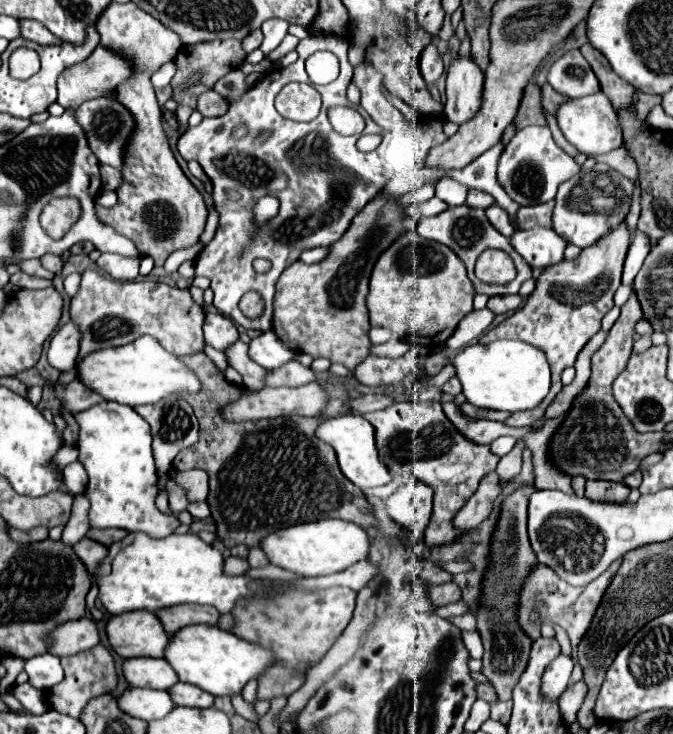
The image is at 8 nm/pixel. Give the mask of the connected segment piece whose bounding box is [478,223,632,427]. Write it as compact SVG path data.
M620 223L614 227L608 235L592 243L590 247L584 247L582 253L572 261L560 261L552 267L546 267L540 277L536 279L536 289L526 299L520 311L506 317L500 325L486 331L478 341L480 343L492 343L496 339L520 339L524 343L530 343L544 351L550 369L552 369L552 387L546 399L536 405L530 411L516 411L512 413L504 423L512 427L528 427L536 419L540 419L550 405L550 401L556 397L556 393L562 389L560 373L574 365L576 355L580 349L601 329L601 321L604 315L614 307L614 293L620 287L622 279L622 267L624 259L630 247L630 229L626 223Z

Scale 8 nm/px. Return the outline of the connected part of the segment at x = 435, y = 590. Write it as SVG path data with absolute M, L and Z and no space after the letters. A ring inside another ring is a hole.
M454 581L448 583L440 583L440 585L432 585L428 583L428 595L432 597L430 601L440 607L440 605L448 605L448 603L456 603L460 599L460 589Z

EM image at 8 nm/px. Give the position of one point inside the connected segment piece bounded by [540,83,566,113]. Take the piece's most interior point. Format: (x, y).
(550, 99)

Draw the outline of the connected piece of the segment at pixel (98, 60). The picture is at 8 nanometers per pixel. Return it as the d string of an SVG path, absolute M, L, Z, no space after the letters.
M98 45L88 59L80 61L76 65L70 65L64 69L64 73L60 73L60 77L58 77L58 99L56 101L66 109L76 109L88 99L106 97L112 91L116 91L118 85L122 85L124 81L128 81L136 73L136 67L132 67L132 65L134 63L128 57L118 55L118 51L112 51L104 45Z

